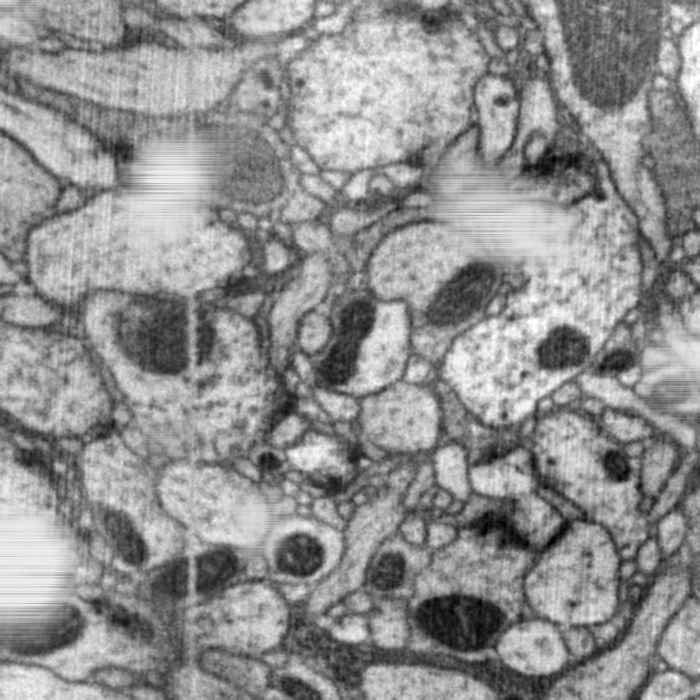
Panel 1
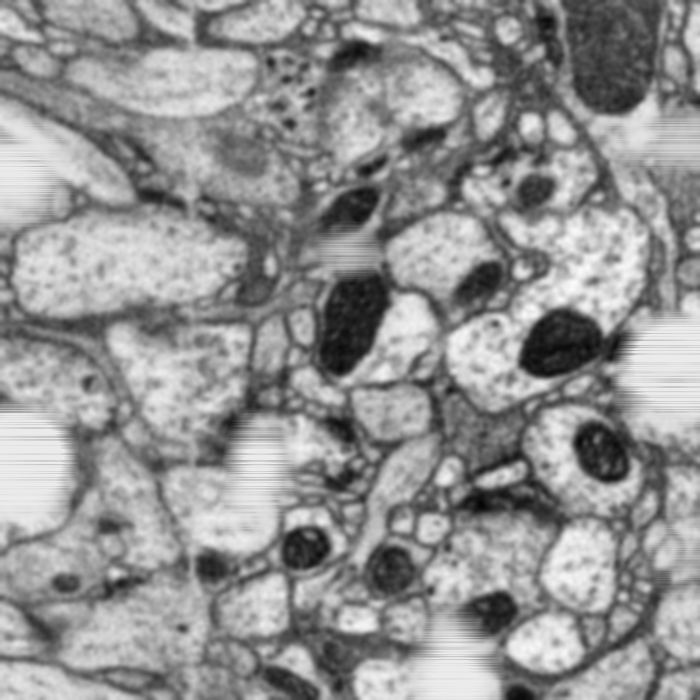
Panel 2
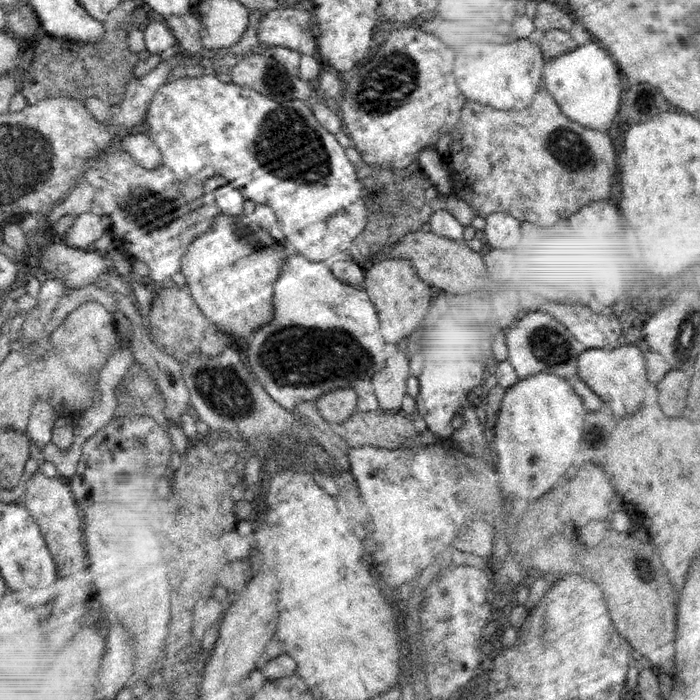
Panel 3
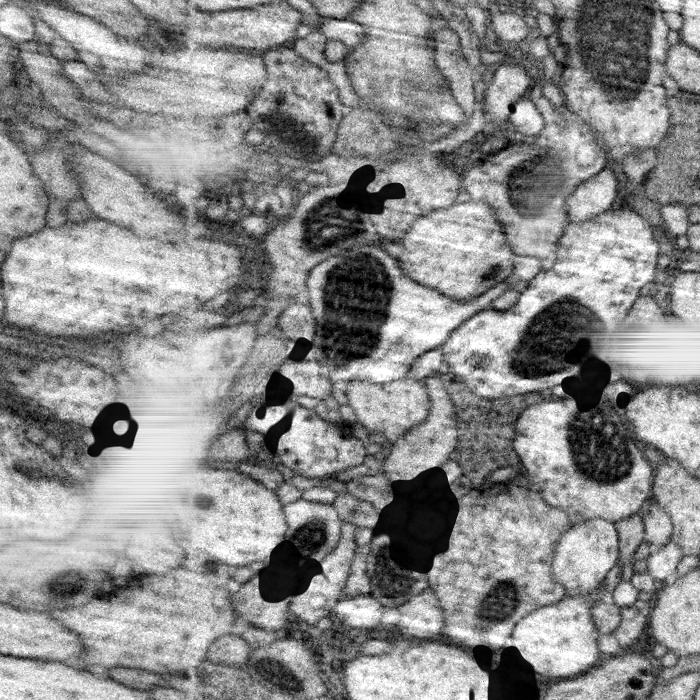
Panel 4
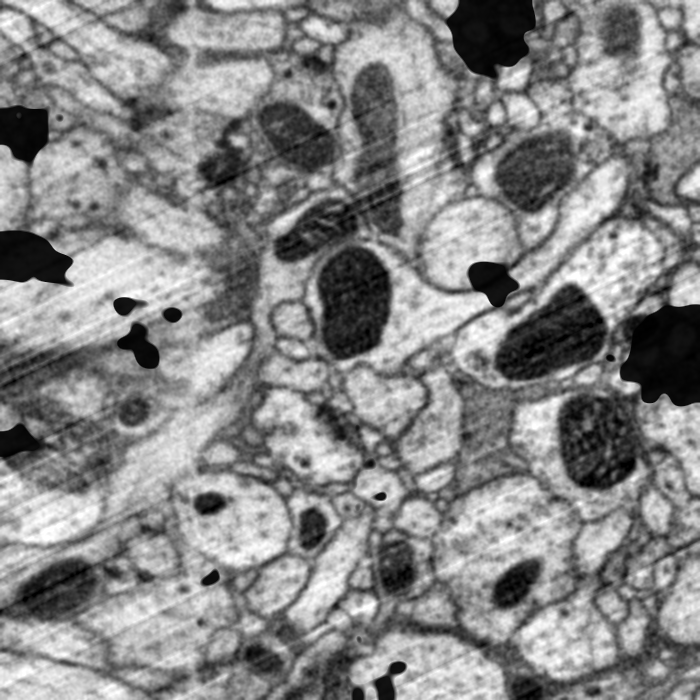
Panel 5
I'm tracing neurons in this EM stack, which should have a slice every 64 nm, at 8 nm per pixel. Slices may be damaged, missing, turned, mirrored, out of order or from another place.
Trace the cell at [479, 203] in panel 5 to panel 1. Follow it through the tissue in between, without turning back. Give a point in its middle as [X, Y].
[445, 274]

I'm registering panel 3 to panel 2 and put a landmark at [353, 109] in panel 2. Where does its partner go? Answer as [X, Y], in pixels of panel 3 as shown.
[115, 404]

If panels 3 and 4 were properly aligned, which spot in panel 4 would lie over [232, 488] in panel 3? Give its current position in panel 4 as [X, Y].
[244, 202]

